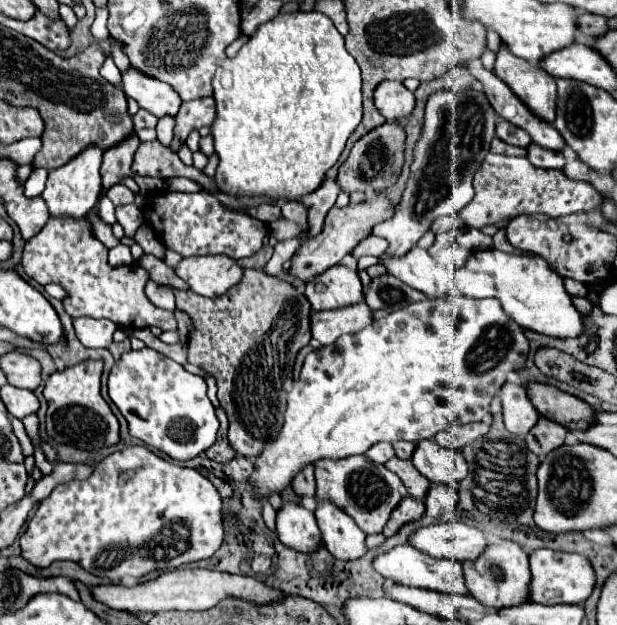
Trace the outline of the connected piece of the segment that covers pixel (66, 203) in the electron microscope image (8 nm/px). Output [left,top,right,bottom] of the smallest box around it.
[41,147,103,219]

